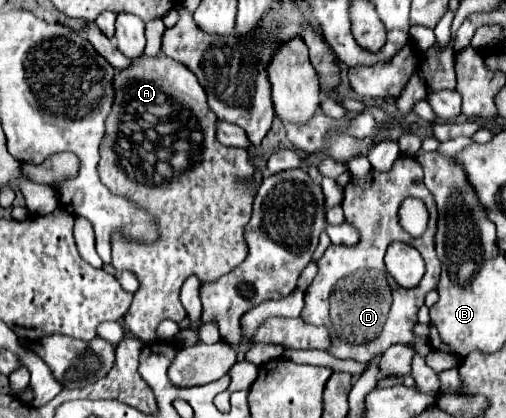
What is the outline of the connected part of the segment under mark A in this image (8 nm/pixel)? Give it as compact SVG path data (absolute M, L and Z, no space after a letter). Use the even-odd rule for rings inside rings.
M164 54L154 58L140 56L138 60L132 60L128 68L116 70L112 86L114 104L106 118L106 134L100 144L100 180L114 194L126 196L148 212L154 212L162 228L160 240L152 246L126 242L122 238L112 244L110 264L118 272L130 270L140 282L130 310L122 318L124 328L148 344L156 340L156 328L162 320L172 320L176 324L186 320L186 310L180 302L180 288L186 278L198 276L202 284L216 282L246 258L244 224L252 214L252 192L246 192L246 186L238 186L236 180L250 176L254 166L248 160L246 150L216 142L216 116L206 104L206 92L198 84L198 78L184 64Z

